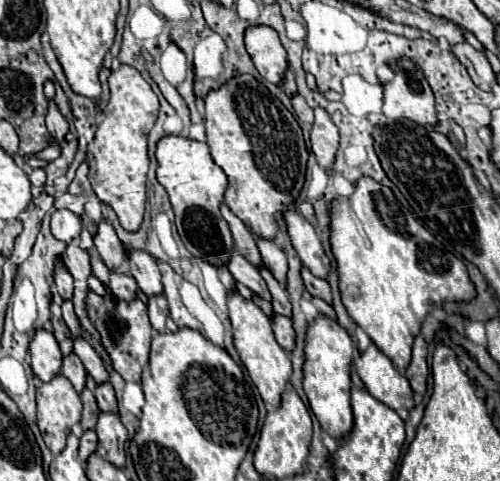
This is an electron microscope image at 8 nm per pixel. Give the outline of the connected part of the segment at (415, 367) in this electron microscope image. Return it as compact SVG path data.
M416 337L414 347L412 347L412 361L408 365L408 369L404 371L404 375L408 377L412 389L416 393L424 394L427 389L427 377L429 374L429 365L427 362L428 344L424 341L424 337Z

